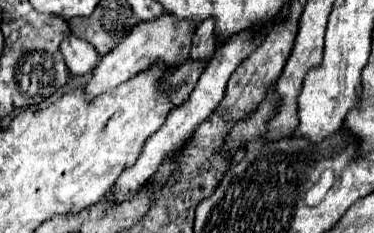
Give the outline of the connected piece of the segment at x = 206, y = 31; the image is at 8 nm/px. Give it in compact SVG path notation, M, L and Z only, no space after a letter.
M205 19L203 23L199 23L195 37L193 37L193 45L191 45L191 59L201 59L201 63L209 63L213 53L215 53L215 21L213 19Z

